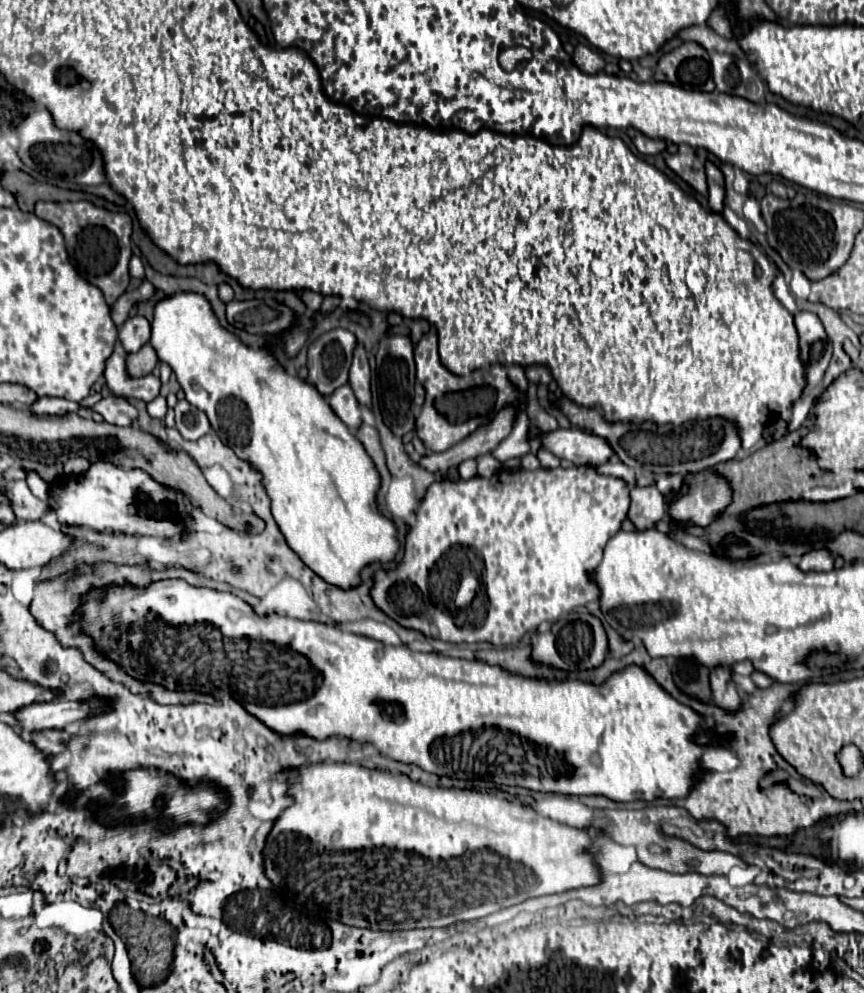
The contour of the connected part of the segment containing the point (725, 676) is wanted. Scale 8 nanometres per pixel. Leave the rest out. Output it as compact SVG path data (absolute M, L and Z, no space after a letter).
M715 668L711 672L711 690L713 690L713 702L725 712L733 714L741 708L741 698L727 668Z

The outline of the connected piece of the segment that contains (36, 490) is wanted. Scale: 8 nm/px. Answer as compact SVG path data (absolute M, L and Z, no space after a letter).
M27 470L27 478L25 478L25 480L27 480L27 486L29 486L29 490L33 492L33 496L37 496L39 500L45 502L45 492L47 492L49 484L47 484L45 480L41 480L39 474L33 472L33 470Z

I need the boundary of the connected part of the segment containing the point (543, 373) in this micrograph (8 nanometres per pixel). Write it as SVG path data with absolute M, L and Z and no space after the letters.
M529 366L529 368L525 368L525 376L527 376L529 382L533 382L533 384L537 384L537 386L551 382L551 374L549 374L549 370L543 368L543 366Z

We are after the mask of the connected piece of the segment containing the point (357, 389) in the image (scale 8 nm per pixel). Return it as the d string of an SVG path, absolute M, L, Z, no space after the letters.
M359 344L357 352L353 356L351 372L349 372L349 386L359 400L359 404L371 408L371 390L369 390L369 364L367 364L367 354L365 348Z

